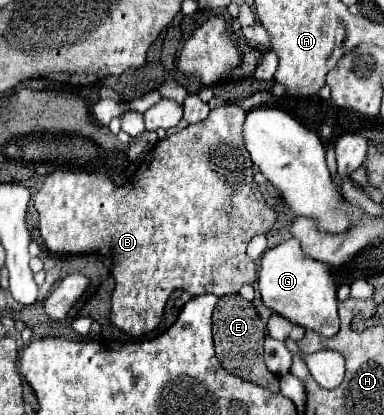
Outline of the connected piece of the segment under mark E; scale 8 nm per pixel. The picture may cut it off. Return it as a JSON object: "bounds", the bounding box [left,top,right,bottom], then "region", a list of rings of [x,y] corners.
{"bounds":[212,294,278,392],"region":[[[230,294],[224,298],[222,306],[216,306],[212,316],[212,332],[214,332],[214,346],[216,358],[220,360],[222,368],[234,376],[240,376],[246,382],[258,384],[272,392],[278,392],[278,376],[272,374],[264,364],[264,338],[266,328],[254,308],[252,302],[244,300],[240,294]]]}

